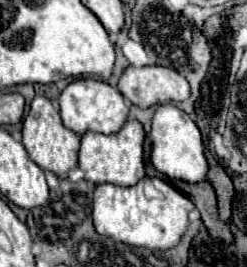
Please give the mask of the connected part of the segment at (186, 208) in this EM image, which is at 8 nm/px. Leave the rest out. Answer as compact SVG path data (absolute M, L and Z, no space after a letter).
M143 178L139 184L121 188L115 184L99 184L93 198L93 224L97 234L109 236L115 242L127 246L139 246L149 250L169 250L179 244L187 230L187 216L193 210L193 202L177 192L161 178Z

